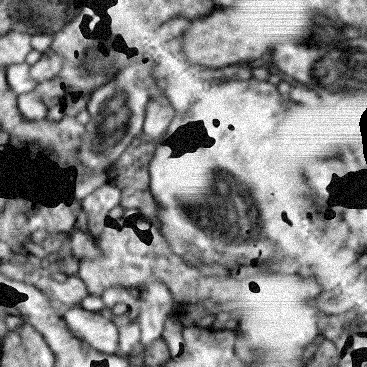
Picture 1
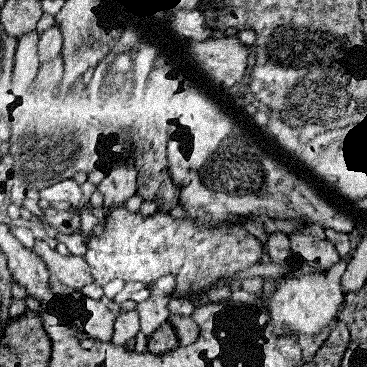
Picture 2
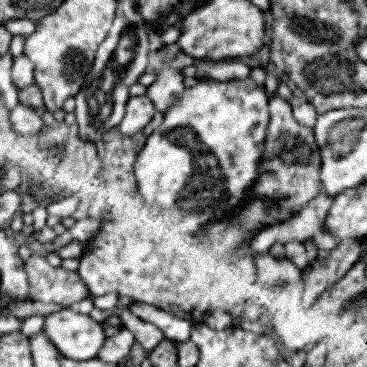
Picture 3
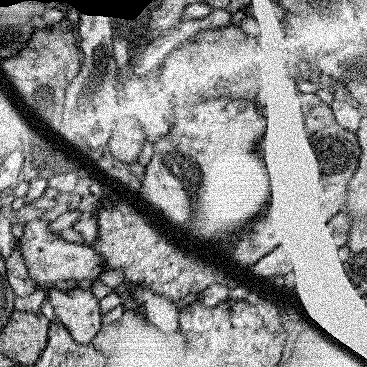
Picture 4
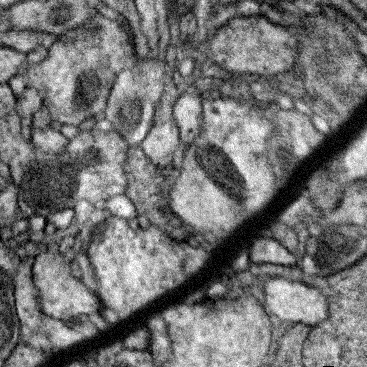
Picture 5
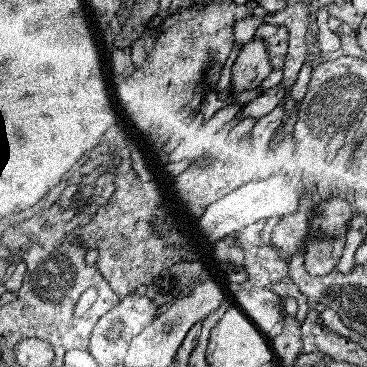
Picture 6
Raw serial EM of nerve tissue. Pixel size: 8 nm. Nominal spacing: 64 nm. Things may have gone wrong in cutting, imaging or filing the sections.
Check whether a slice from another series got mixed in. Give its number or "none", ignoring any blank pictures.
6

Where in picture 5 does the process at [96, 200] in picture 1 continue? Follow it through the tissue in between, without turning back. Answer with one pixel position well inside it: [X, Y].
[121, 206]

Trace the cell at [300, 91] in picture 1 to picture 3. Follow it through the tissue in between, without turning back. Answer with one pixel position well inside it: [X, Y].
[307, 115]

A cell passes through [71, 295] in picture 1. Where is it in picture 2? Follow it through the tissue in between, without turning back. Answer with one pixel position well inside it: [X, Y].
[73, 271]

